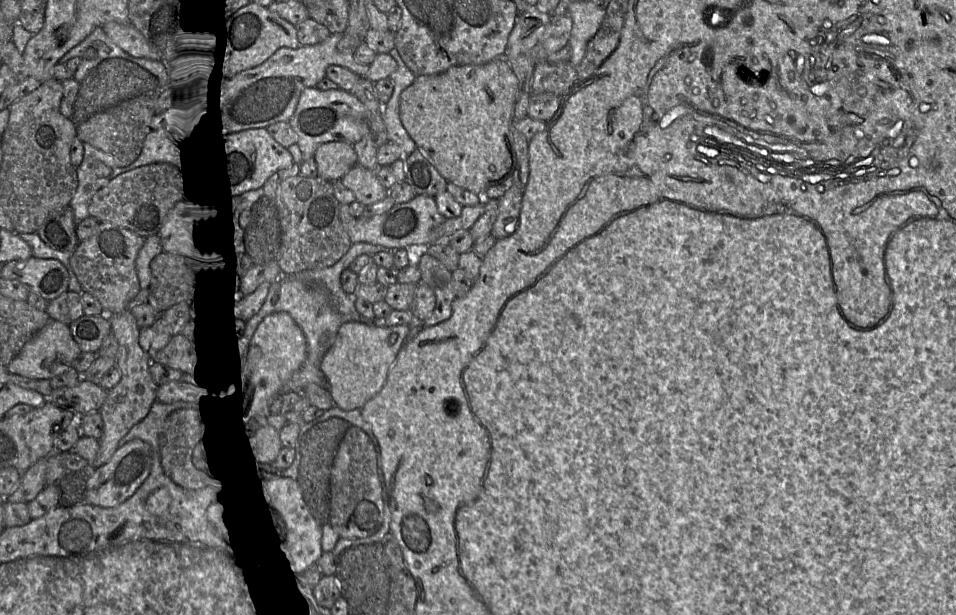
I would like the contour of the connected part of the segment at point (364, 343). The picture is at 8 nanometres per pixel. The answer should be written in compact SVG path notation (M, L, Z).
M354 320L342 323L320 365L334 404L343 410L361 409L368 400L379 393L398 352L418 324L417 320L413 324L391 327L382 323L362 323Z

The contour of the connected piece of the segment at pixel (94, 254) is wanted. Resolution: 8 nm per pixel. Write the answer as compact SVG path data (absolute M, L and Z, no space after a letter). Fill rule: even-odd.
M99 222L94 234L81 241L70 259L70 265L84 292L91 294L103 307L105 315L130 309L140 292L135 261L145 239L108 222Z

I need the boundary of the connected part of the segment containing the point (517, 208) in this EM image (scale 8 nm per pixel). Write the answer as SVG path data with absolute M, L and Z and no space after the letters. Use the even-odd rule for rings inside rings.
M509 182L505 194L498 200L498 216L491 234L497 239L503 239L515 232L519 223L524 191Z

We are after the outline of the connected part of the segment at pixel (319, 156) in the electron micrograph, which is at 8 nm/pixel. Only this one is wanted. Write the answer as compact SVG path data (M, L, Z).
M342 141L320 144L314 151L314 159L318 176L330 182L340 180L358 164L353 145Z

